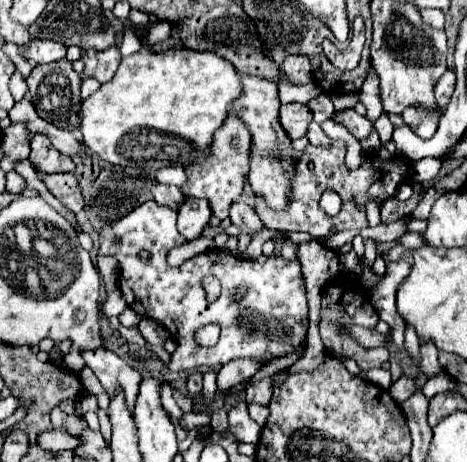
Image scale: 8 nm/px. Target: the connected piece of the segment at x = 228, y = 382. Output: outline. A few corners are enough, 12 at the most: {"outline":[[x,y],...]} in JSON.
{"outline":[[252,359],[226,363],[218,373],[218,391],[250,379],[262,363]]}

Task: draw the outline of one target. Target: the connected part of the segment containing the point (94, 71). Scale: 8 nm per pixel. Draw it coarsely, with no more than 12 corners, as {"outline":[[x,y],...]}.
{"outline":[[84,51],[84,77],[106,83],[118,69],[120,51]]}

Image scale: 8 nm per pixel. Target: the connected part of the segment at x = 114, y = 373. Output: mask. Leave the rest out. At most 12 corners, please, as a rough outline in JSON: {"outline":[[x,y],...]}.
{"outline":[[104,347],[82,359],[108,393],[122,385],[132,411],[142,375]]}

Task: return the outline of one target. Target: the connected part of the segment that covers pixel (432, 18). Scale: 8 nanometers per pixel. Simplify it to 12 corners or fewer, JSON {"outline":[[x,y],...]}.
{"outline":[[422,9],[424,23],[438,31],[444,29],[444,11]]}

